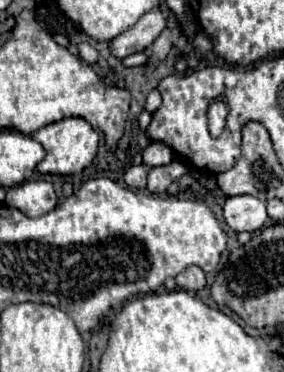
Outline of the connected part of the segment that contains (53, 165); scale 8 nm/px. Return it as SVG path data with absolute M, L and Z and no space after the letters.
M64 118L60 122L48 124L40 128L38 132L34 132L32 138L36 138L46 150L46 158L36 166L40 174L64 174L64 176L68 174L70 176L70 174L82 172L96 158L98 144L100 144L98 130L94 130L84 118Z

